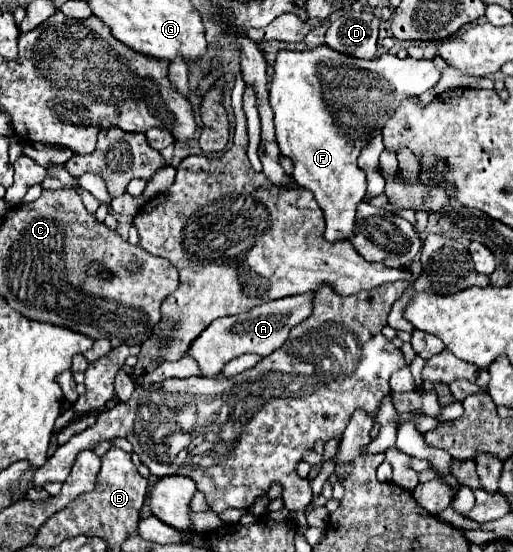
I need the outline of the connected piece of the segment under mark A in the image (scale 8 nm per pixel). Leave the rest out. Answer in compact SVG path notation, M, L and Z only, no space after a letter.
M311 292L287 296L281 300L271 300L261 306L255 306L253 310L239 314L239 316L223 316L215 322L211 322L189 346L187 356L191 356L199 364L201 376L219 376L227 362L241 354L257 354L267 356L275 348L279 348L287 336L289 330L303 322L311 314Z

